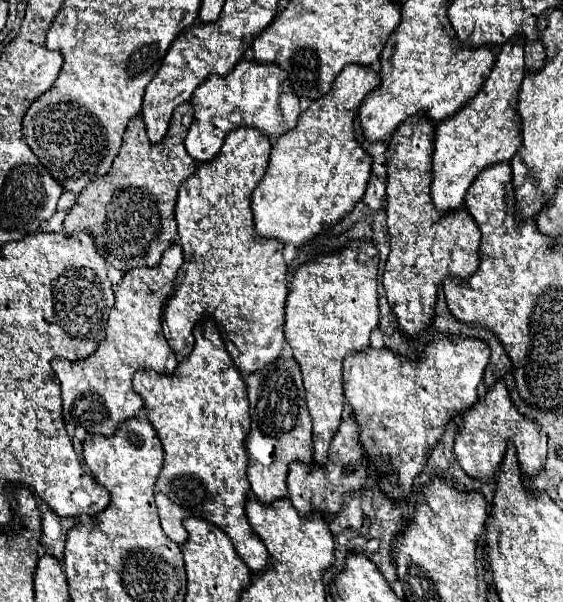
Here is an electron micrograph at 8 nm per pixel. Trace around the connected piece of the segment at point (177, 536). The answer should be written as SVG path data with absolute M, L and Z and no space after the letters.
M202 317L194 327L194 349L188 357L184 357L172 375L160 375L150 369L138 369L134 373L134 389L142 395L146 417L158 431L158 437L164 447L164 465L154 485L154 497L160 513L160 523L164 533L178 545L186 541L186 529L182 521L186 517L200 517L214 525L218 525L226 535L232 537L232 543L242 557L242 561L250 567L252 573L266 569L268 549L254 533L248 523L245 505L250 493L250 485L246 481L246 433L250 431L251 418L249 401L244 379L240 377L232 357L224 349L224 341L216 323L210 317Z

